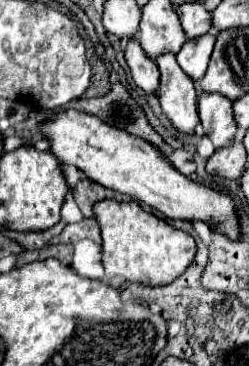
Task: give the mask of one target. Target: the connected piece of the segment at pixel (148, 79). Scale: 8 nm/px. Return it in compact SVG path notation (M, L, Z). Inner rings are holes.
M128 40L126 46L126 62L132 70L132 78L134 82L144 90L144 92L156 92L158 90L158 82L160 82L160 72L158 66L152 58L146 56L146 52L142 50L142 46L138 44L138 40Z

